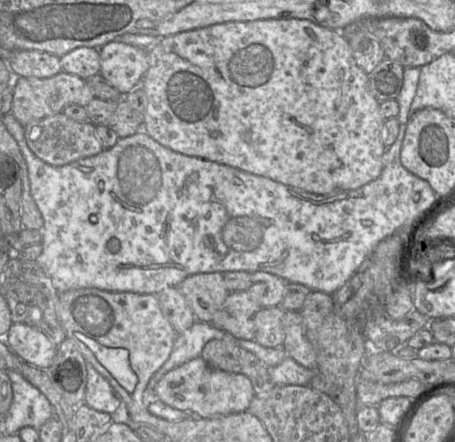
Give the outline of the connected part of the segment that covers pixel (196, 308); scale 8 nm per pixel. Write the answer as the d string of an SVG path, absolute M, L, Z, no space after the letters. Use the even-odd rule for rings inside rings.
M221 272L196 273L177 288L190 305L197 321L209 322L229 295Z

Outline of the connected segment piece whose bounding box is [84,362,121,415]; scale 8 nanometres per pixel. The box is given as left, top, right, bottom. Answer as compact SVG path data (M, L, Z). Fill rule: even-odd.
M86 362L87 382L84 403L89 407L114 414L120 406L121 398L109 381Z

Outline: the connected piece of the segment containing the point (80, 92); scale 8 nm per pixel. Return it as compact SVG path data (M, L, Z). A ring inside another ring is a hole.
M64 71L50 78L14 77L11 113L24 127L28 123L62 112L71 104L86 107L94 98L94 94L84 79Z

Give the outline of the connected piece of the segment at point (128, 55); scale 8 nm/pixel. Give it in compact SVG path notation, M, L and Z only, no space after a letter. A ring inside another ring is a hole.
M122 42L99 48L100 74L122 95L133 91L149 69L147 50Z

